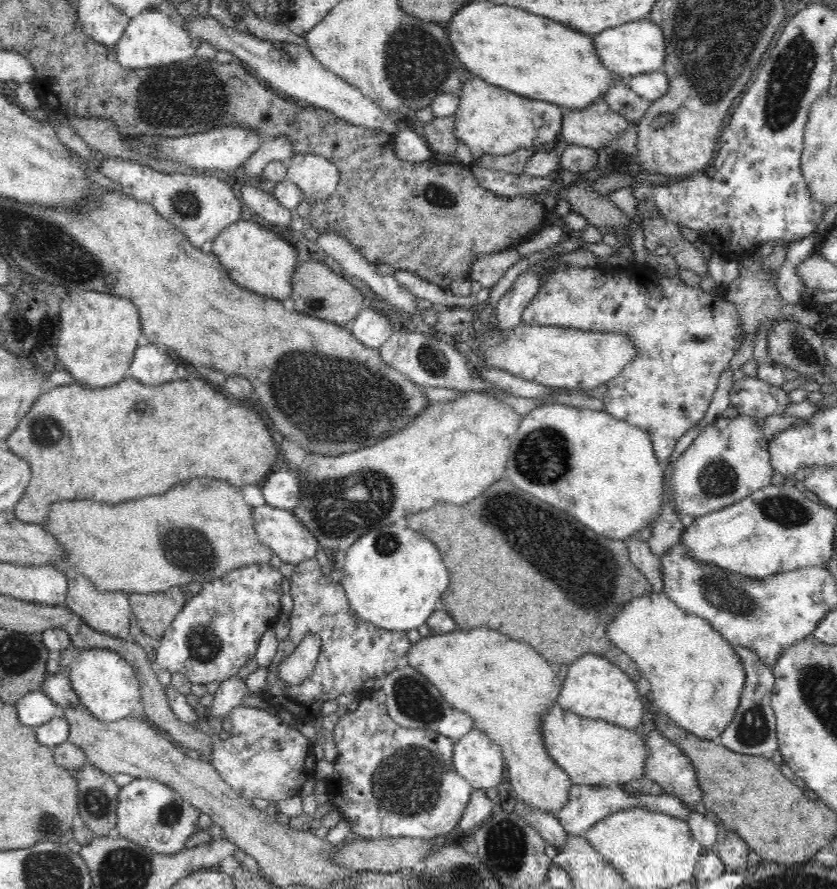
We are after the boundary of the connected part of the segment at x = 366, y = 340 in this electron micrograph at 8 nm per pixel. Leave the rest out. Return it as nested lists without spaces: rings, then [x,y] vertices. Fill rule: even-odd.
[[[378,306],[362,309],[350,325],[353,335],[368,348],[379,349],[394,332]]]

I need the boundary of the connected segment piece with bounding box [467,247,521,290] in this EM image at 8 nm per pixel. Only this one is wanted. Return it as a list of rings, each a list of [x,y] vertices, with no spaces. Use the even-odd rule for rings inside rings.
[[[514,248],[504,249],[495,253],[482,254],[470,264],[468,276],[480,282],[483,288],[490,290],[510,266],[520,262],[520,252]]]

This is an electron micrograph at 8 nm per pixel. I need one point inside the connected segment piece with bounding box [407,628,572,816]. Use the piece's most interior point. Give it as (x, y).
(504, 686)

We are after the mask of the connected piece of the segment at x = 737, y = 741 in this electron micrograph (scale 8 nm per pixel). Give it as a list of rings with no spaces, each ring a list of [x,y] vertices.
[[[732,644],[732,647],[744,667],[746,678],[736,717],[733,718],[732,724],[720,734],[720,744],[738,754],[764,757],[770,760],[774,756],[774,752],[778,750],[776,720],[771,707],[771,694],[775,685],[772,667],[761,660],[755,650],[737,644],[736,646]]]

